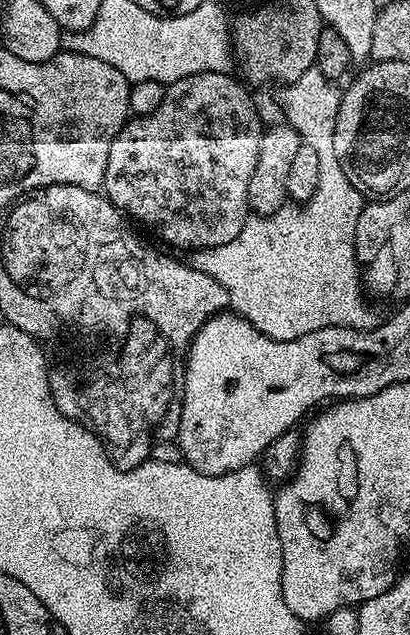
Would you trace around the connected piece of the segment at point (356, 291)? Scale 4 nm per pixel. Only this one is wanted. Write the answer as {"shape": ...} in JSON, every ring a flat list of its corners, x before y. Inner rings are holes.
{"shape":[[313,68,302,72,302,76,298,76,298,80,281,85,277,89,280,91,276,94,276,102,284,109,283,121,290,128,294,128,294,132,298,132,303,145,314,148,314,152,318,152,320,179,318,180,318,188,314,192,314,196,310,196,310,200,303,204,285,204,278,212,267,216,249,217,248,221,244,223,242,232,238,232,238,236,234,236,234,240,230,240,230,244,218,244,218,248,197,250,190,258,191,266,206,272,206,276,214,276,214,280,218,280,218,284,222,284,222,288,226,288,228,305,235,313,248,321,254,328,258,328,258,332,262,332,274,340,282,340,283,342,294,340,298,336,306,336,310,332,318,332,318,328,326,328,327,326,345,326,355,330,371,330,378,322,375,308,367,302,369,299,366,297,366,290,362,285,362,271,360,262,356,258,356,245,354,244,354,232,358,228,358,216,362,216,366,205,366,198,365,195,360,193,358,188,354,188,354,184,350,184,350,179,346,177,346,172,342,172,342,164,338,164,338,155,334,152,334,124,338,120,338,104,340,103,341,96,341,91,338,89,338,86,336,90,336,86,337,83,333,79,322,76,320,70]]}

